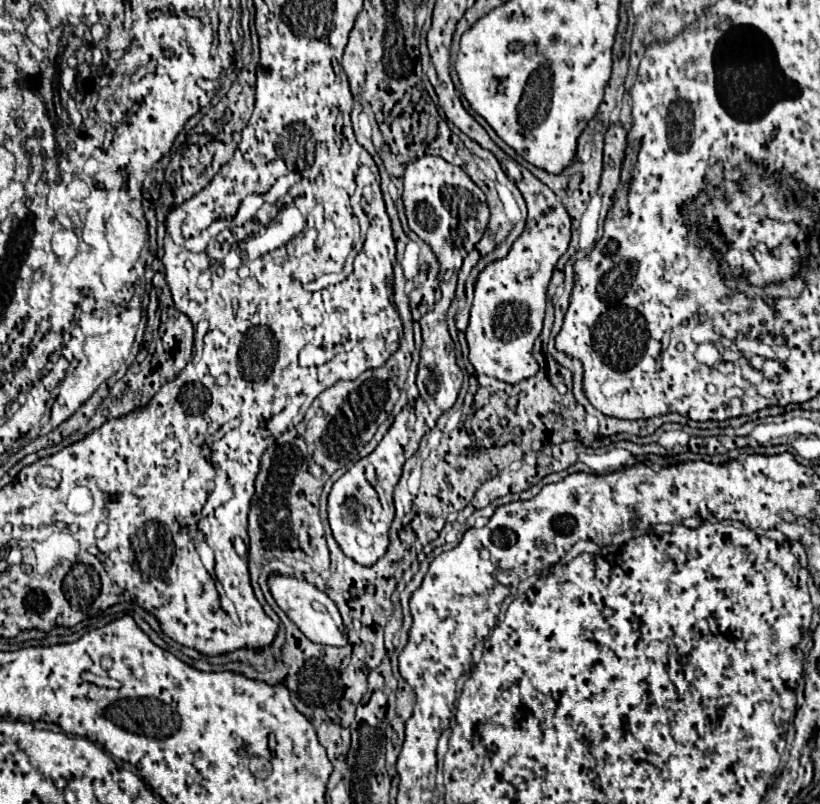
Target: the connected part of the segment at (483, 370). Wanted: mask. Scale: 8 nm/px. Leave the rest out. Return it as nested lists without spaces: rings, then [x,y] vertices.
[[[536,176],[532,184],[522,188],[522,192],[532,190],[534,194],[522,194],[528,204],[528,222],[524,230],[526,236],[520,236],[514,242],[506,258],[488,264],[480,272],[474,286],[474,304],[466,330],[470,348],[468,360],[476,372],[508,384],[516,384],[538,372],[532,346],[542,332],[546,288],[558,258],[568,250],[570,244],[570,216],[562,202]]]

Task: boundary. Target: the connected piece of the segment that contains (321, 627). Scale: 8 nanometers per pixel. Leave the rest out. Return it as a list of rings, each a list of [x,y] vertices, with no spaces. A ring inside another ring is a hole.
[[[274,572],[268,578],[268,588],[270,588],[276,604],[304,632],[306,638],[310,638],[316,644],[330,644],[330,646],[344,646],[348,642],[346,628],[342,624],[342,618],[340,618],[340,612],[338,612],[336,604],[324,592],[320,592],[314,584],[306,582],[304,578],[284,576],[284,574]]]

